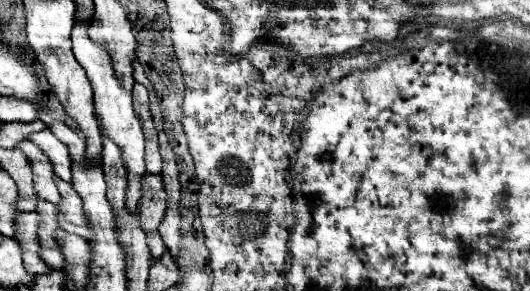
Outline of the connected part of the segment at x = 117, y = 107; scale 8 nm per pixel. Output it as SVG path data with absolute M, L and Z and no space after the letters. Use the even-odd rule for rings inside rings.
M74 23L72 29L72 45L74 45L74 55L78 59L78 63L86 69L86 75L92 83L94 89L94 103L96 103L96 115L100 119L100 127L104 127L104 135L108 135L108 139L112 139L120 151L124 151L124 167L128 167L128 209L136 211L138 201L142 197L142 175L146 171L145 165L145 137L142 135L142 123L136 117L134 109L132 109L132 93L126 91L118 79L114 77L112 65L110 65L110 57L108 51L94 43L88 37L88 27L82 23Z

